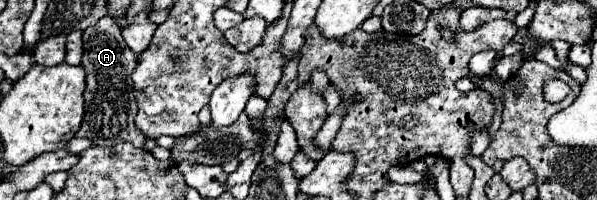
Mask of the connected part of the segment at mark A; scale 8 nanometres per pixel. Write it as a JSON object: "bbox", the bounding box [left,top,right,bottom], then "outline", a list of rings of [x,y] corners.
{"bbox":[77,16,145,148],"outline":[[[103,16],[95,26],[89,26],[83,32],[83,62],[87,70],[87,88],[85,88],[85,116],[77,132],[79,138],[89,138],[97,146],[113,146],[119,142],[131,142],[135,148],[145,146],[145,136],[135,126],[137,102],[133,96],[131,74],[137,66],[135,54],[129,50],[121,36],[119,24],[111,16]]]}

